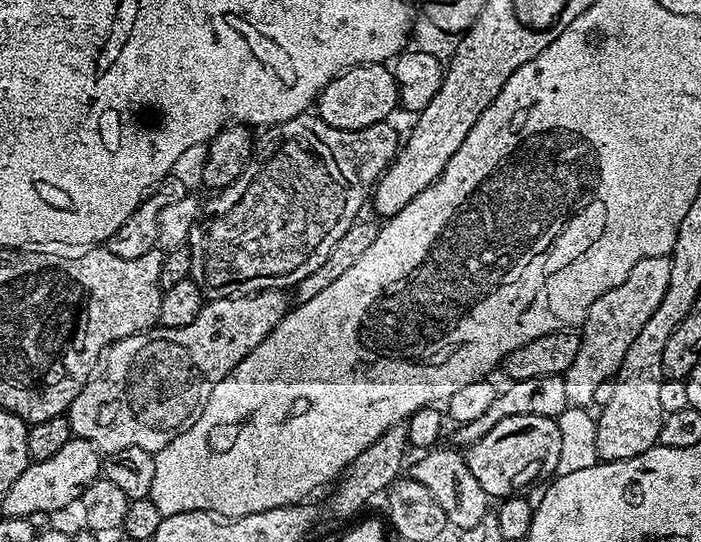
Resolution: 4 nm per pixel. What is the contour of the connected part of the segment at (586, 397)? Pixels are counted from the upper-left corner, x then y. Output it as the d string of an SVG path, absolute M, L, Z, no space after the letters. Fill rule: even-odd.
M668 256L642 258L630 270L626 282L622 286L614 286L606 294L602 294L590 306L588 316L582 325L580 349L574 362L564 371L564 386L569 405L591 405L591 392L603 380L612 380L620 369L622 358L626 358L626 349L630 342L638 338L638 330L646 324L646 318L654 314L662 294L670 280L670 259Z

